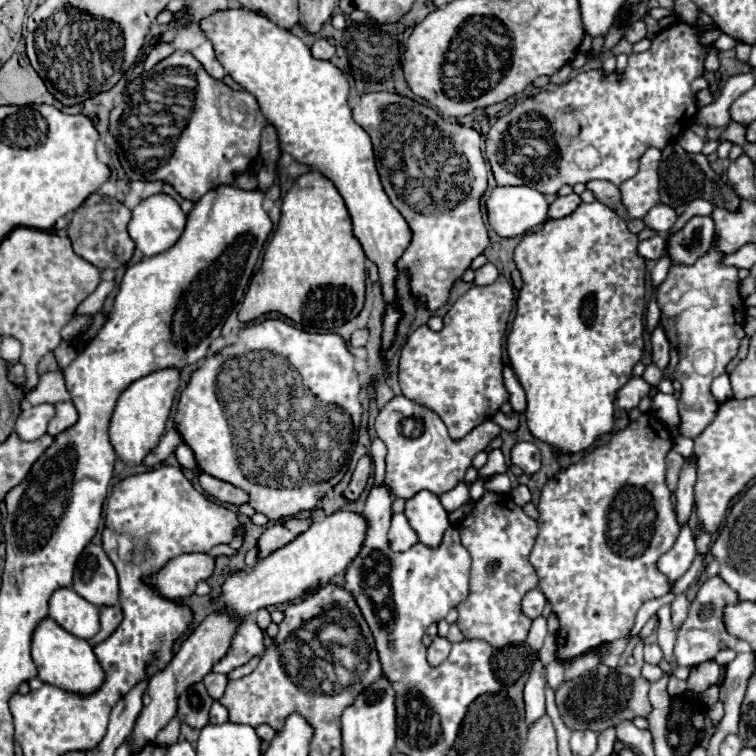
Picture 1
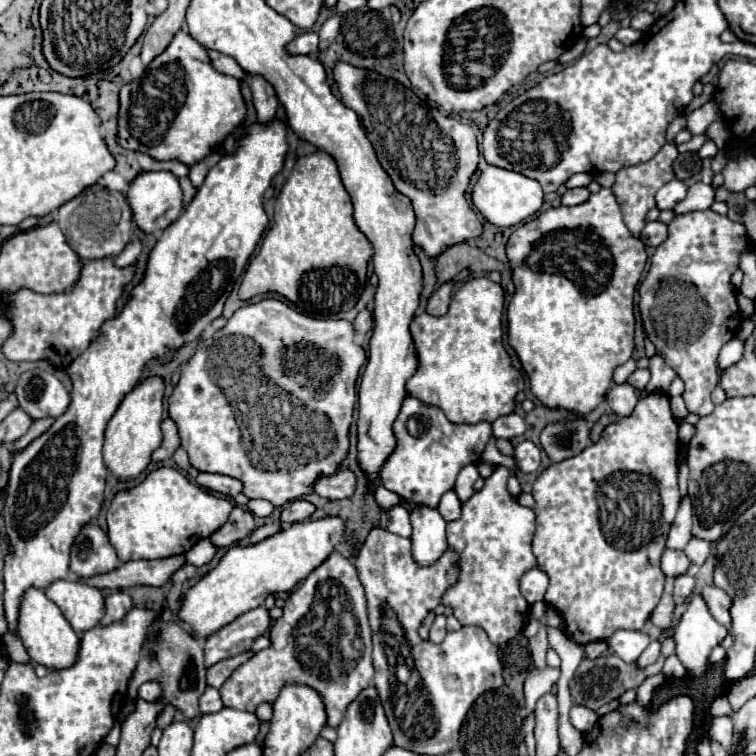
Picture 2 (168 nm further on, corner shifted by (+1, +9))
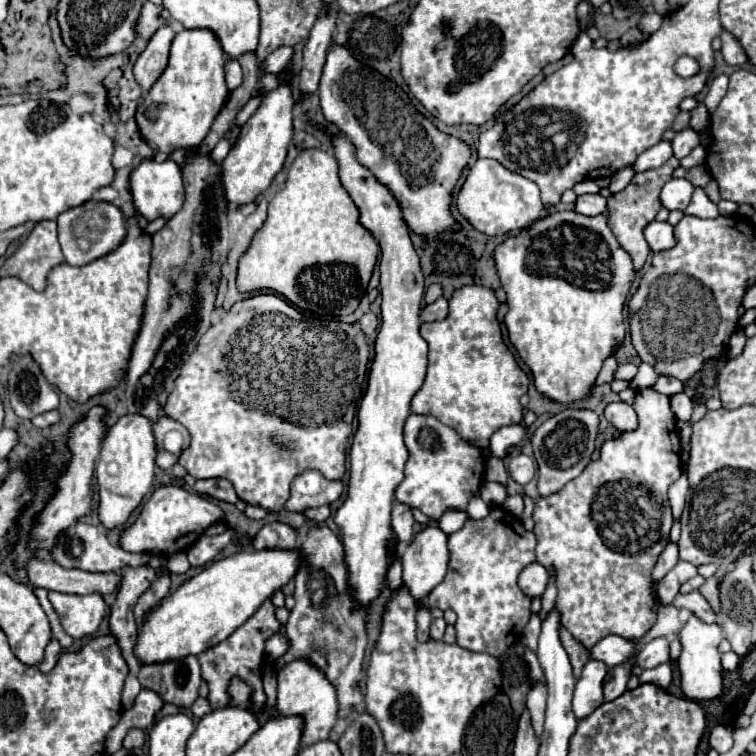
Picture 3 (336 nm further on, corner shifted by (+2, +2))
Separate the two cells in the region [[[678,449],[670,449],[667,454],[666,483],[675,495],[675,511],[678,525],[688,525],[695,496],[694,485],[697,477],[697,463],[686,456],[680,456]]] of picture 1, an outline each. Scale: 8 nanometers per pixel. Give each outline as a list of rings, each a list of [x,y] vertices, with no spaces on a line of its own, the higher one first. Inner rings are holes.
[[[676,448],[670,449],[670,453],[667,454],[666,483],[673,493],[675,493],[681,470],[686,459],[686,456],[680,456],[680,454],[676,452],[677,450]]]
[[[686,457],[679,477],[679,482],[674,493],[677,522],[681,527],[683,527],[683,525],[688,525],[692,509],[694,508],[694,485],[696,483],[696,477],[697,463]]]

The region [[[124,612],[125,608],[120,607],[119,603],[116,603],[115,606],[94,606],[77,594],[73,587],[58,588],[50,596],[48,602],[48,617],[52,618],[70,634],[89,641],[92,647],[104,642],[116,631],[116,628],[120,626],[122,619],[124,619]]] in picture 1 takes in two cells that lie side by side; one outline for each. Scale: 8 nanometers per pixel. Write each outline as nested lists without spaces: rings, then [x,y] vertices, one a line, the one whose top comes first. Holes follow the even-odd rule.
[[[73,587],[55,590],[48,602],[48,617],[70,634],[86,641],[101,627],[99,607],[82,598]]]
[[[116,603],[115,606],[102,606],[99,607],[100,612],[100,631],[89,640],[92,647],[100,642],[107,640],[116,631],[116,628],[122,623],[124,619],[125,608],[120,607],[119,603]]]

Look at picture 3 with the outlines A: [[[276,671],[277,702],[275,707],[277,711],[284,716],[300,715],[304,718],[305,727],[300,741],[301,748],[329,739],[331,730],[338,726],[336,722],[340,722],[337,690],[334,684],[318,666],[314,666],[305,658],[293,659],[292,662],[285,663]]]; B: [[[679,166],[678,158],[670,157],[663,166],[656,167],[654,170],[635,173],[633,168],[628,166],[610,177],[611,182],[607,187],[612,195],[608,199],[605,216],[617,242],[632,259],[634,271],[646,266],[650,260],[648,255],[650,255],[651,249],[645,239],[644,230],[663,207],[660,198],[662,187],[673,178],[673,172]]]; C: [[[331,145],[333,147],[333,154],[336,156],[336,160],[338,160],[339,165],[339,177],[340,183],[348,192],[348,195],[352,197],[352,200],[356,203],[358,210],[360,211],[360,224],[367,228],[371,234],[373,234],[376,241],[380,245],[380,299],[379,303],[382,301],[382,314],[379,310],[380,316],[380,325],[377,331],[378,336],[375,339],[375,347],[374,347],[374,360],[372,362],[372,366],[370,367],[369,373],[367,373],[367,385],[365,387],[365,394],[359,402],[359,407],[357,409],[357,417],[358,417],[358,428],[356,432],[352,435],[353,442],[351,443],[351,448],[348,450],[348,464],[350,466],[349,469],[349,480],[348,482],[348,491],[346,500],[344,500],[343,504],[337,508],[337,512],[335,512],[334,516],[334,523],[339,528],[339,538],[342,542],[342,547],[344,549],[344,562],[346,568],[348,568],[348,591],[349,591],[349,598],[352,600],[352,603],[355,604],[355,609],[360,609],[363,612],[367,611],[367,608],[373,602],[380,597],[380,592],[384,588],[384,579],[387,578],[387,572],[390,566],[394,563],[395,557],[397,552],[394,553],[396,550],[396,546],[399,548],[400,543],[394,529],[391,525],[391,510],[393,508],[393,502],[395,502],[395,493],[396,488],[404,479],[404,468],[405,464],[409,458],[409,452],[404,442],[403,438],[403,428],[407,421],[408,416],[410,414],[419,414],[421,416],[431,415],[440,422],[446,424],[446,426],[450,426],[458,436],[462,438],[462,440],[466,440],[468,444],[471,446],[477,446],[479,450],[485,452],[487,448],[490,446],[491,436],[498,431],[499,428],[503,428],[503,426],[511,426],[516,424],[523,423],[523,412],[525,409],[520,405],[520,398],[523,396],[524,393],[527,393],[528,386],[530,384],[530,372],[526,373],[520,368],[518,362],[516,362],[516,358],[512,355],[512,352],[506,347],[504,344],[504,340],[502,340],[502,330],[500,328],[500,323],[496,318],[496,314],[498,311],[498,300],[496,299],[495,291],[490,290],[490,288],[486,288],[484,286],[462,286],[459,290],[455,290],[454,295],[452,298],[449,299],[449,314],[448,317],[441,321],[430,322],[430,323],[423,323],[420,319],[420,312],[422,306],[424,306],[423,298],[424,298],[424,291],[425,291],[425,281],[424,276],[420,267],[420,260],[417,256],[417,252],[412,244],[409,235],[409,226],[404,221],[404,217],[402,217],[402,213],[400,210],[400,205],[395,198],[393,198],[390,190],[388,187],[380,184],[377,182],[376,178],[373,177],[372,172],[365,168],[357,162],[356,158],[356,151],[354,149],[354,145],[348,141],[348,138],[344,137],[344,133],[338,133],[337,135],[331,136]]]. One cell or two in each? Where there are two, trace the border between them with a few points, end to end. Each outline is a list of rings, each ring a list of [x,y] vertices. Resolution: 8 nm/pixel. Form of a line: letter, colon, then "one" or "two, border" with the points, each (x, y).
A: one
B: two, border (636, 173), (620, 191), (612, 195)
C: two, border (422, 322), (418, 331), (427, 344), (426, 370), (423, 382), (410, 402), (411, 413)

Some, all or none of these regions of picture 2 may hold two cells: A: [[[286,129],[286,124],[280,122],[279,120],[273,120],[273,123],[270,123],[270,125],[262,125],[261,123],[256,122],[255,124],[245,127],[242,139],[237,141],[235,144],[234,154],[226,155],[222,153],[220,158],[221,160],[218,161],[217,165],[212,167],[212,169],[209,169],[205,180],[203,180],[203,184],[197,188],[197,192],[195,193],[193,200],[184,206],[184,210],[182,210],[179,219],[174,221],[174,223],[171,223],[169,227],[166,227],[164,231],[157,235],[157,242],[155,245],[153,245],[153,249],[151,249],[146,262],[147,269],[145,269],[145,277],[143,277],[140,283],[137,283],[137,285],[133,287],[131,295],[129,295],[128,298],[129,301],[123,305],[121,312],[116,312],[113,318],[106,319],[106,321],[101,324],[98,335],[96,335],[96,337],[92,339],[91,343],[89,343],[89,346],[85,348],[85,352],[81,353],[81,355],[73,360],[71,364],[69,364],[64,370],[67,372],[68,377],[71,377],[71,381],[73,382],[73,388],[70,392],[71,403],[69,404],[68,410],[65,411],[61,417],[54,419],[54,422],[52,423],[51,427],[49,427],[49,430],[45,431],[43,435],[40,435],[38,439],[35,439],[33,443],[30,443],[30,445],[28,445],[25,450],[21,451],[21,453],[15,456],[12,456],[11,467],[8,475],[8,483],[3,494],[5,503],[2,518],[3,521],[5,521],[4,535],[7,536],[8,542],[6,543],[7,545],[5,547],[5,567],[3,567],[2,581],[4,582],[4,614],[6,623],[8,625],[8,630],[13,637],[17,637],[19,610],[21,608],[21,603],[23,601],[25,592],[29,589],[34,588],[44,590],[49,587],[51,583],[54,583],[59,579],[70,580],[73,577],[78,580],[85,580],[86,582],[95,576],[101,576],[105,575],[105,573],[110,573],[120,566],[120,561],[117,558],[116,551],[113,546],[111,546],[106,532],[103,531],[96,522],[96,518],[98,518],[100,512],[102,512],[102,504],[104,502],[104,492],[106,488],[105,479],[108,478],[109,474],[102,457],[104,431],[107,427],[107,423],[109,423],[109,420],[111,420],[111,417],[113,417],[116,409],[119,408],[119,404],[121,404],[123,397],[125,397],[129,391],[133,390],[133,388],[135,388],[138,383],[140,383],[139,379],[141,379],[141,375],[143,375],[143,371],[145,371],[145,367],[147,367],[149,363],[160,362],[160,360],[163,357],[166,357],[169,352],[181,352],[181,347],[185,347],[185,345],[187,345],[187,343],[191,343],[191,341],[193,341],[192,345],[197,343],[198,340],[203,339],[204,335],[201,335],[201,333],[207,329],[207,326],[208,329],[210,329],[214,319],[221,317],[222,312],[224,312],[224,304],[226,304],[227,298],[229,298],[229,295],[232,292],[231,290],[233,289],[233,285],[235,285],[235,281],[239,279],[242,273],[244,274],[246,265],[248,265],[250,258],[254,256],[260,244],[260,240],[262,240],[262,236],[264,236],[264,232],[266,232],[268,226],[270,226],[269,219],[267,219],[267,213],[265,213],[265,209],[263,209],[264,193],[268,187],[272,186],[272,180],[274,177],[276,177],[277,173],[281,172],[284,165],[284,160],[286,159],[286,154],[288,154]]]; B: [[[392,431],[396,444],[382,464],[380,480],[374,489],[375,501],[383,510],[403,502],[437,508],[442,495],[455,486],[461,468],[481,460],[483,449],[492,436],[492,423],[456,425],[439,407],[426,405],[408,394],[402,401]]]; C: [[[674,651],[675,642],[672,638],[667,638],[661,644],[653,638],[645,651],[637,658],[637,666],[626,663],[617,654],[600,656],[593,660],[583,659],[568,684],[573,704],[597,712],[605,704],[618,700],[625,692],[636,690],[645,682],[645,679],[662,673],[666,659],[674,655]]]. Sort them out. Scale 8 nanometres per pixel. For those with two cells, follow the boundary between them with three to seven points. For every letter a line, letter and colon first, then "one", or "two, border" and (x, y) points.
A: two, border (95, 521), (89, 522), (76, 535), (71, 545), (69, 570), (73, 576)
B: two, border (378, 483), (394, 492), (403, 501)
C: two, border (660, 644), (658, 657), (651, 664), (644, 667), (637, 666)

